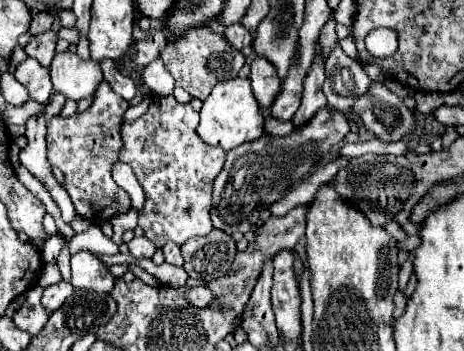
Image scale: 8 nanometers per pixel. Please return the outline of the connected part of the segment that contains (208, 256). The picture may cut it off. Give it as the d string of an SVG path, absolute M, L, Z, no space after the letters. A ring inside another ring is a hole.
M212 229L206 237L188 239L182 245L184 271L192 279L210 283L228 273L236 257L236 241L224 231Z

